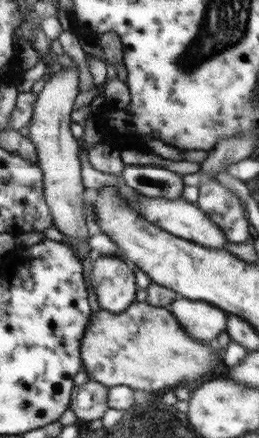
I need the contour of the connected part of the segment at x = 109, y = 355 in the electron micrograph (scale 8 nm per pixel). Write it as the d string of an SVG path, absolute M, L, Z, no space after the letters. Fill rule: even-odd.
M138 302L131 304L122 313L99 310L95 314L92 313L90 328L87 328L83 337L83 362L92 380L108 387L129 386L147 392L164 392L167 388L175 389L179 384L189 384L194 387L201 382L201 378L207 378L213 372L217 372L221 362L217 362L217 350L191 337L174 313L166 307Z

